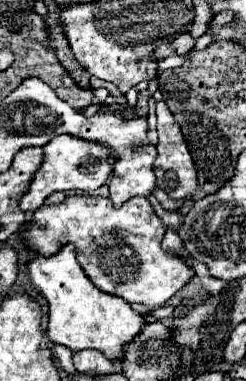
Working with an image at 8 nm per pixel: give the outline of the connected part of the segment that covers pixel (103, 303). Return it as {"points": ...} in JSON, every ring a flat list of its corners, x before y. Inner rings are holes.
{"points":[[64,244,52,256,42,256,36,252,28,264,28,274,32,286,48,302,48,338,54,344,64,344,74,352,96,348,108,358,120,360,122,346,142,330,144,318,122,298,98,290,78,266,76,248,70,244]]}

